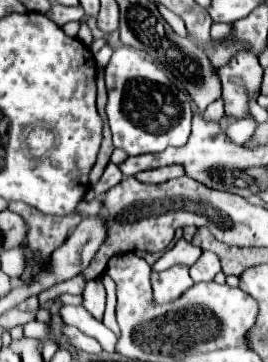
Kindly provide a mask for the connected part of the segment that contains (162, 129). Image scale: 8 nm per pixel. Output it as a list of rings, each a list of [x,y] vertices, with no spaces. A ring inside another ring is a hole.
[[[117,48],[111,56],[111,62],[105,68],[105,84],[107,84],[107,116],[109,116],[109,126],[113,132],[113,144],[115,148],[125,150],[129,156],[137,154],[151,154],[151,152],[161,152],[169,146],[183,146],[191,134],[191,98],[187,92],[179,90],[167,74],[153,62],[141,58],[139,54],[131,52],[129,48]]]

